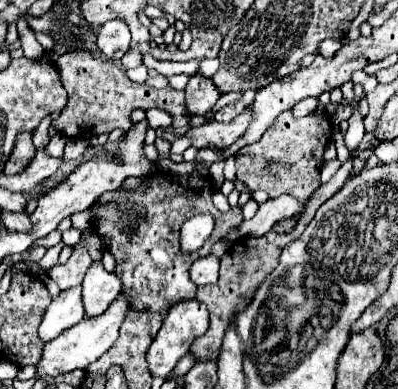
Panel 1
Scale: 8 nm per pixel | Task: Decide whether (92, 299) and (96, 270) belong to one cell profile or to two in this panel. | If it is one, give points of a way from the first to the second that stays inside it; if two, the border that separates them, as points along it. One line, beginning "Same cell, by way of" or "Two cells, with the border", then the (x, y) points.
Same cell, by way of (95, 285)

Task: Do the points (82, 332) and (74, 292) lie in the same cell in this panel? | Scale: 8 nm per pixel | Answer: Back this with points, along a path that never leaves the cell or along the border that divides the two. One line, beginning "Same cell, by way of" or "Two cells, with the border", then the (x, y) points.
Two cells, with the border (45, 342), (56, 339), (63, 331), (74, 327), (86, 318)

